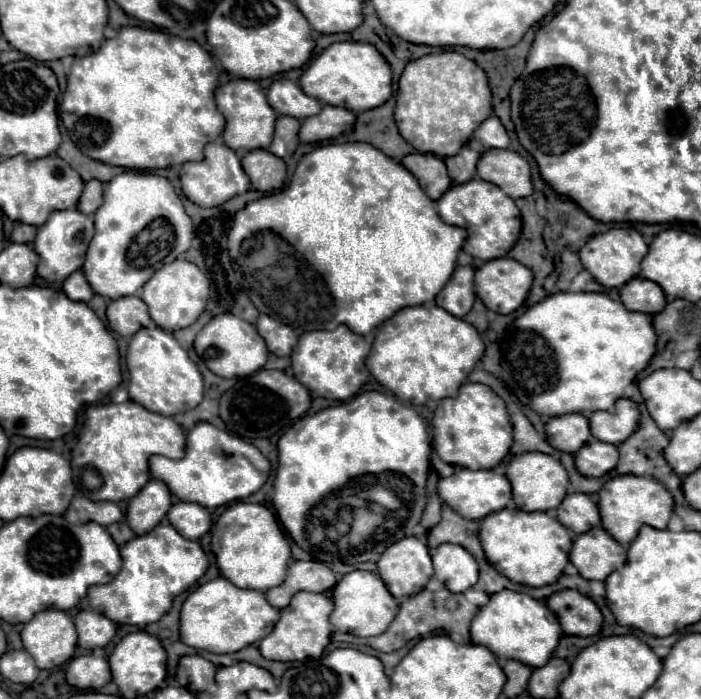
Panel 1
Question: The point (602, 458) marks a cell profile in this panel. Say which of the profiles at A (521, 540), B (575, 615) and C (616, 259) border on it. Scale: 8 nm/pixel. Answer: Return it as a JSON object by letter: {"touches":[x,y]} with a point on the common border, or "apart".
{"A":"apart","B":"apart","C":"apart"}

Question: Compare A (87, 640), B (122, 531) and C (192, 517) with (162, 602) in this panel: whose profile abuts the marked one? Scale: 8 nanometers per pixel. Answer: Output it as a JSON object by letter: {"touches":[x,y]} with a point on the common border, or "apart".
{"A":{"touches":[103,614]},"B":{"touches":[128,541]},"C":{"touches":[180,533]}}

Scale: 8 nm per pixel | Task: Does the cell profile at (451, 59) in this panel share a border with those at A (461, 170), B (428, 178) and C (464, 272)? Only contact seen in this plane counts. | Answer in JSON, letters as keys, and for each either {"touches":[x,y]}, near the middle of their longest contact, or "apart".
{"A":{"touches":[457,153]},"B":{"touches":[431,153]},"C":"apart"}

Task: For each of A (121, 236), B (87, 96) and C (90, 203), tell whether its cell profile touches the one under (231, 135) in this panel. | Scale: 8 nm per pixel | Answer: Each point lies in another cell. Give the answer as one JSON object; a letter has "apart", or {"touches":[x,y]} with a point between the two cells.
{"A":"apart","B":{"touches":[220,112]},"C":"apart"}

